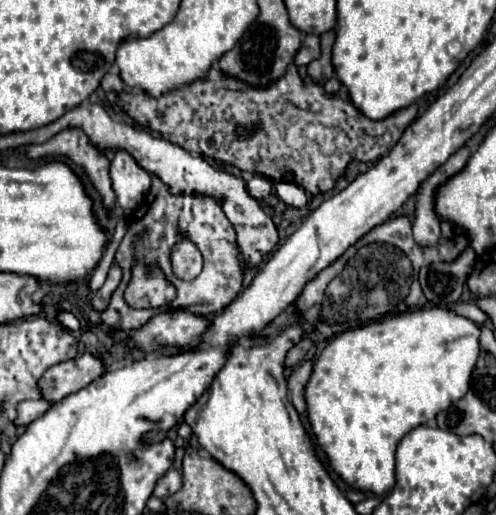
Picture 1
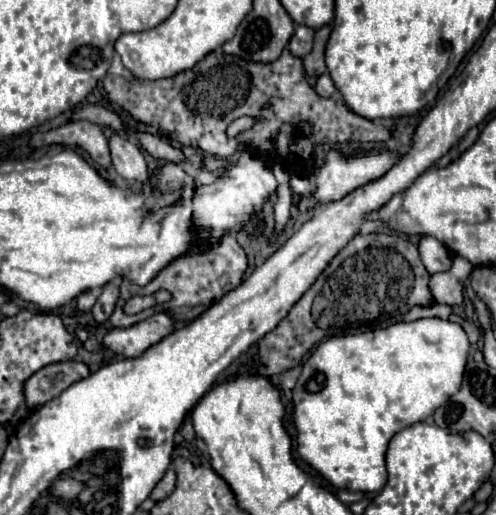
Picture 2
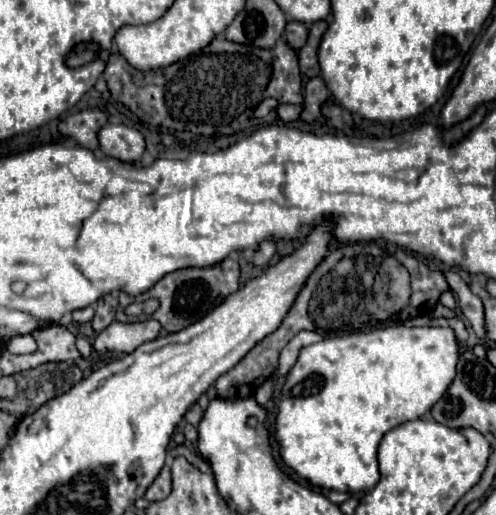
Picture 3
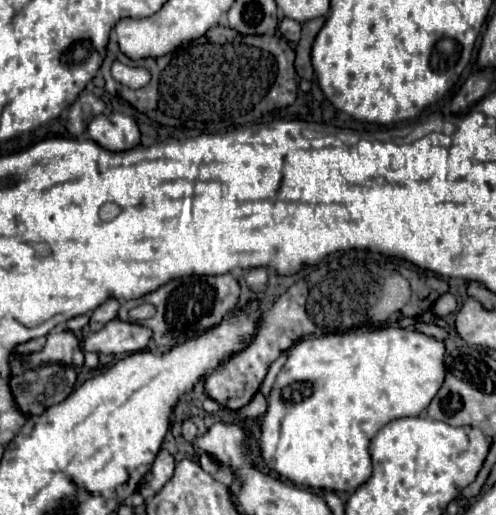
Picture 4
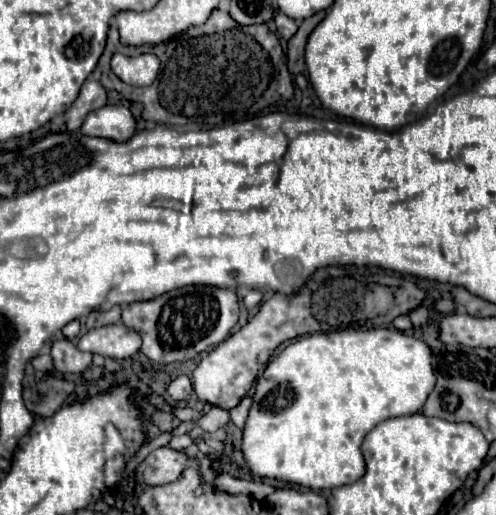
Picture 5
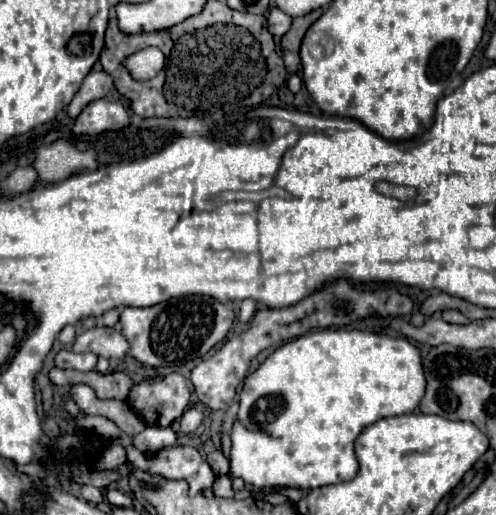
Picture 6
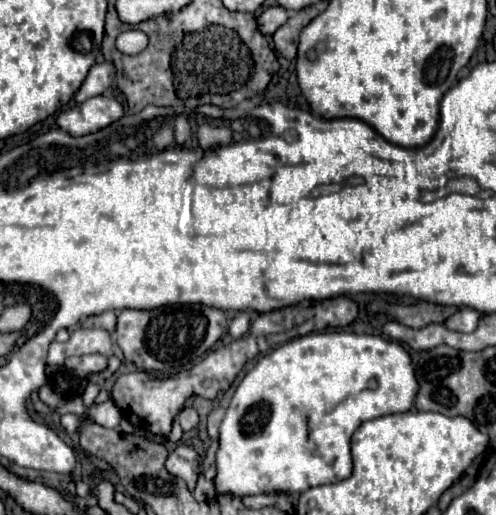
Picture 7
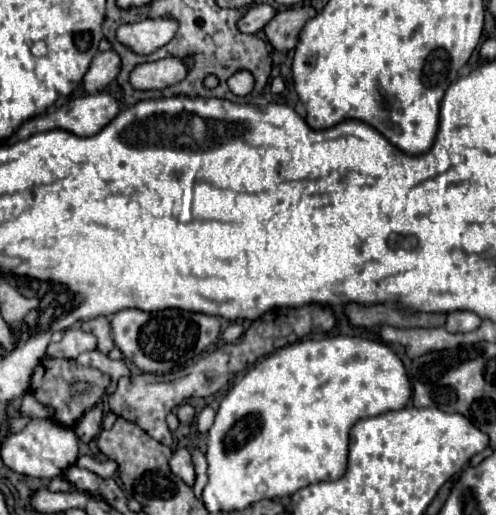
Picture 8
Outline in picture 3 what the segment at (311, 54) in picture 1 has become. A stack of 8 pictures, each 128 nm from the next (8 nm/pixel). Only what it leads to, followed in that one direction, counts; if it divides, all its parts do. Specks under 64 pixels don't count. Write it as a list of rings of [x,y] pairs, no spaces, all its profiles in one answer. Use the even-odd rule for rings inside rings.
[[[290,20],[284,28],[284,36],[288,40],[288,44],[294,48],[294,50],[300,50],[304,44],[306,44],[306,38],[308,38],[308,28],[300,22],[294,22]]]

